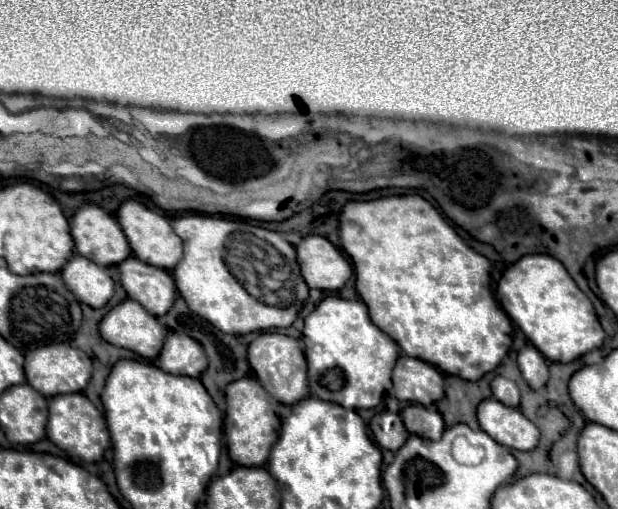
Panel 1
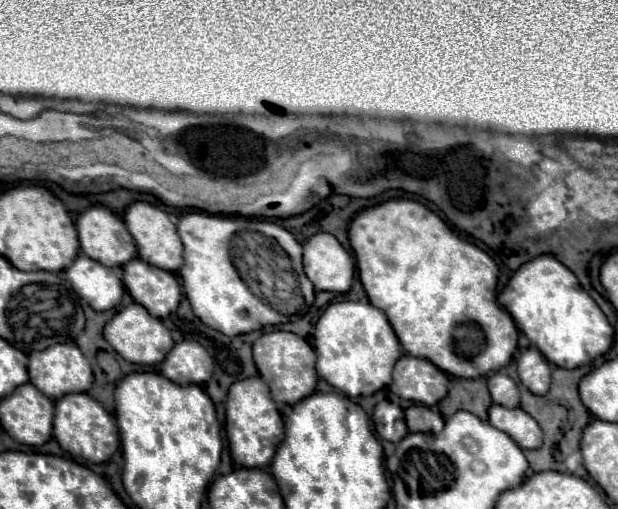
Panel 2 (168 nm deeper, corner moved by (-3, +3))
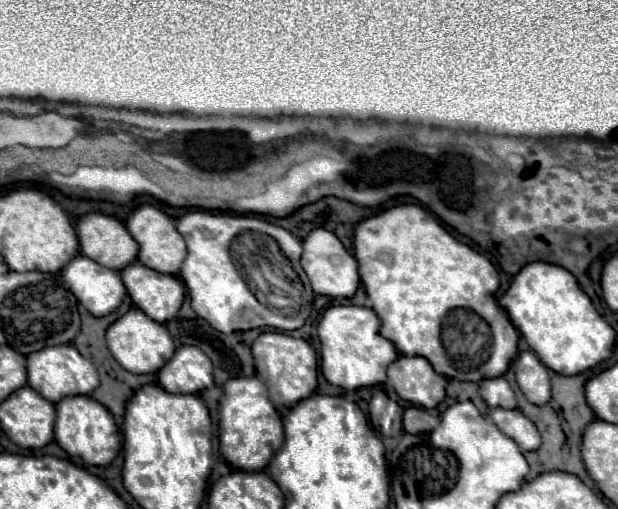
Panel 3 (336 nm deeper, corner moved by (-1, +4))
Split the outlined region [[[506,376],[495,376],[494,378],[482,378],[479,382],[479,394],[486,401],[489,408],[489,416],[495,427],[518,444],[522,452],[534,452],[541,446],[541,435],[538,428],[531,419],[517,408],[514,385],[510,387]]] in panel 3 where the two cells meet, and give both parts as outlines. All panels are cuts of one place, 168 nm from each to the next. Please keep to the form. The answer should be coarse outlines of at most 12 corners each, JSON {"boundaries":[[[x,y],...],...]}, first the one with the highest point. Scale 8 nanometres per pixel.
{"boundaries":[[[506,376],[482,378],[479,394],[495,407],[517,408]],[[518,408],[489,410],[494,426],[522,452],[541,446],[538,428]]]}

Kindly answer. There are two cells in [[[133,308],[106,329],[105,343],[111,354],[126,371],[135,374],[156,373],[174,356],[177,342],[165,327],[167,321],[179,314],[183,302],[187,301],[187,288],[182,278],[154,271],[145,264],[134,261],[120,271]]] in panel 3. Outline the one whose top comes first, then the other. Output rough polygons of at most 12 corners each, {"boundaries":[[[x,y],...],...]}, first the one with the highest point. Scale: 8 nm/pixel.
{"boundaries":[[[134,261],[120,271],[133,307],[166,324],[187,301],[182,278]],[[129,309],[107,327],[112,360],[157,374],[177,342],[165,324]]]}

